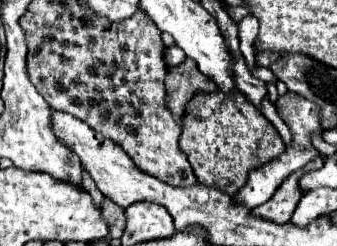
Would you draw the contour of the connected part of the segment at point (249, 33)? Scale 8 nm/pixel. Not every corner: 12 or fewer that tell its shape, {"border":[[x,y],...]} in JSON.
{"border":[[254,16],[242,18],[238,24],[240,52],[254,70],[254,40],[258,36],[258,20]]}

